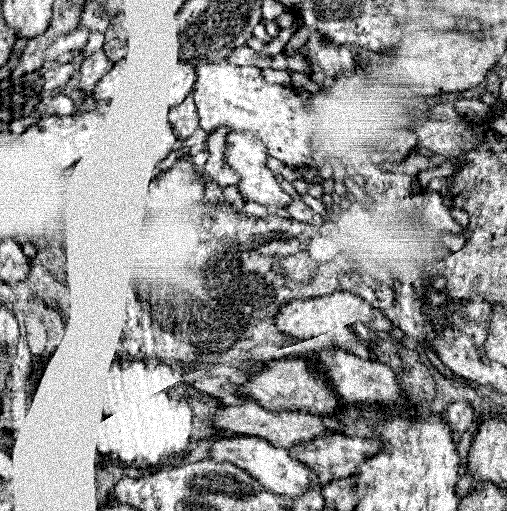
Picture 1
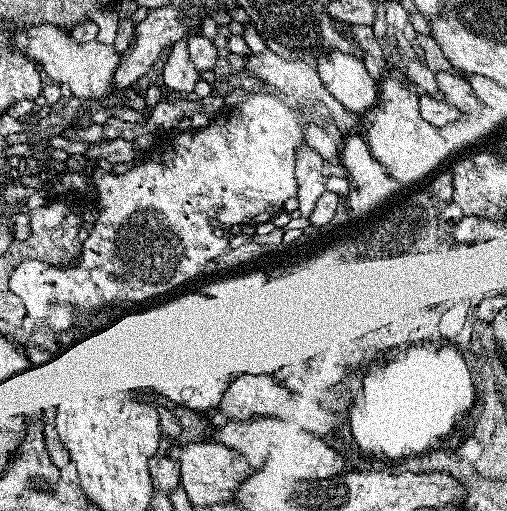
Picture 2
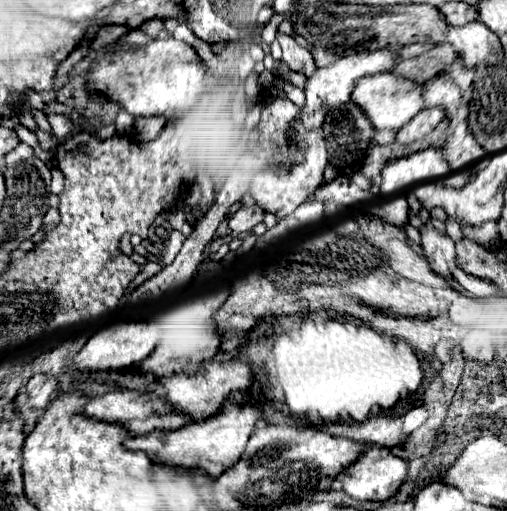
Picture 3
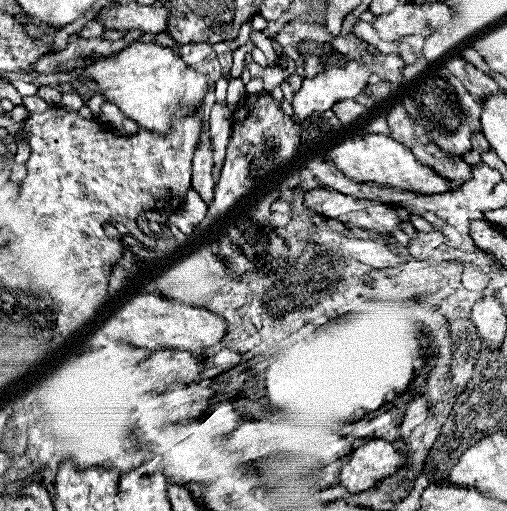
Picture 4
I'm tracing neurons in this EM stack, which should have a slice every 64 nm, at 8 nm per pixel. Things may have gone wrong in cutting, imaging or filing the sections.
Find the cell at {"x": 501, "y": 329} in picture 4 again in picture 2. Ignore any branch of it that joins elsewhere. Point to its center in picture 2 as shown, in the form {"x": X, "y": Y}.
{"x": 489, "y": 308}

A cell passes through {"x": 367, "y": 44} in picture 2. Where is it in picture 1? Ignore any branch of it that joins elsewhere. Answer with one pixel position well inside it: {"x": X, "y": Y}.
{"x": 94, "y": 67}

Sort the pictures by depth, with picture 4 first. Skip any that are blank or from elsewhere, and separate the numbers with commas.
4, 3, 1, 2

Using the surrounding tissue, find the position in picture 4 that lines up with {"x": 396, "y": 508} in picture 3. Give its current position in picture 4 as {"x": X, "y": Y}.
{"x": 407, "y": 506}

